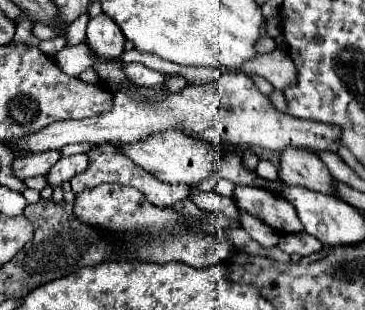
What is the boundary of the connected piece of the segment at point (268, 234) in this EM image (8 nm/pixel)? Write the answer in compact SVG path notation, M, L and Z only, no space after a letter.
M241 213L241 221L243 221L243 229L259 243L259 245L263 245L263 247L275 247L277 243L279 243L279 235L273 231L273 229L269 229L265 223L261 223L261 221L257 221L257 219L253 219L251 215L247 215L247 213Z

